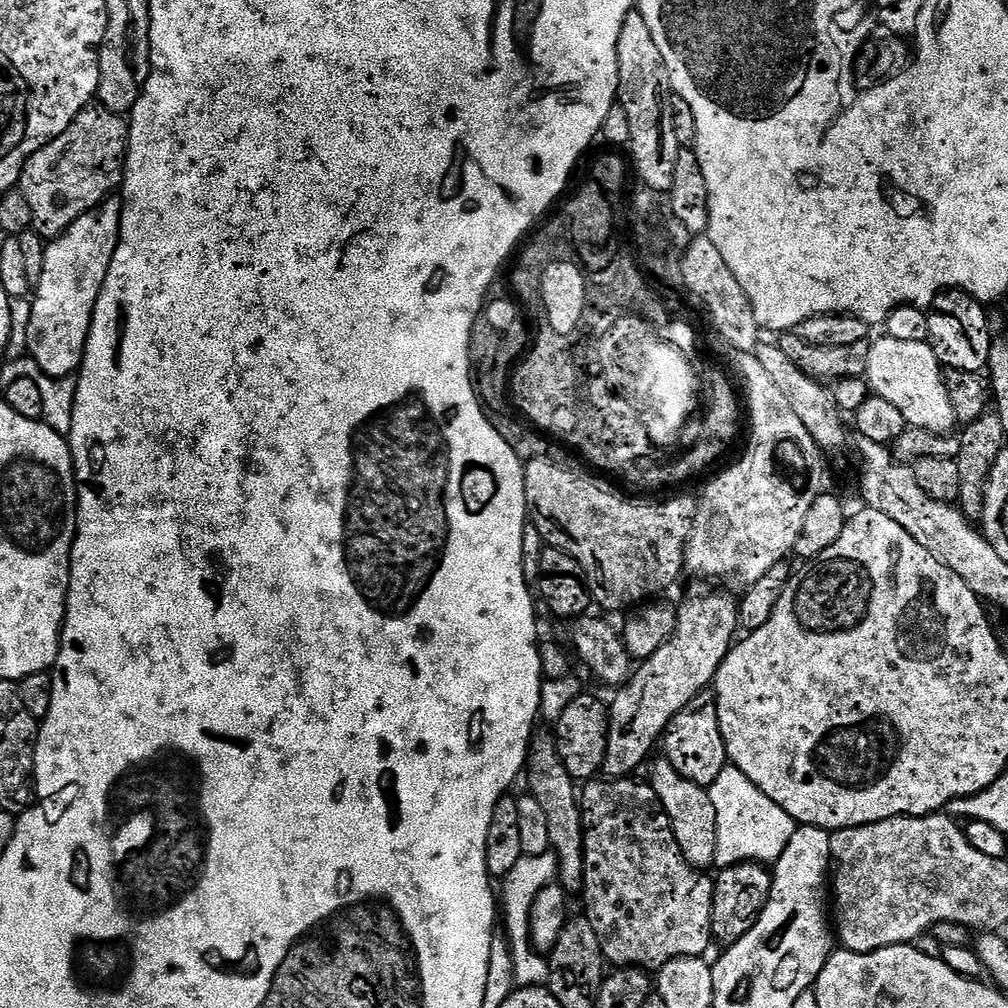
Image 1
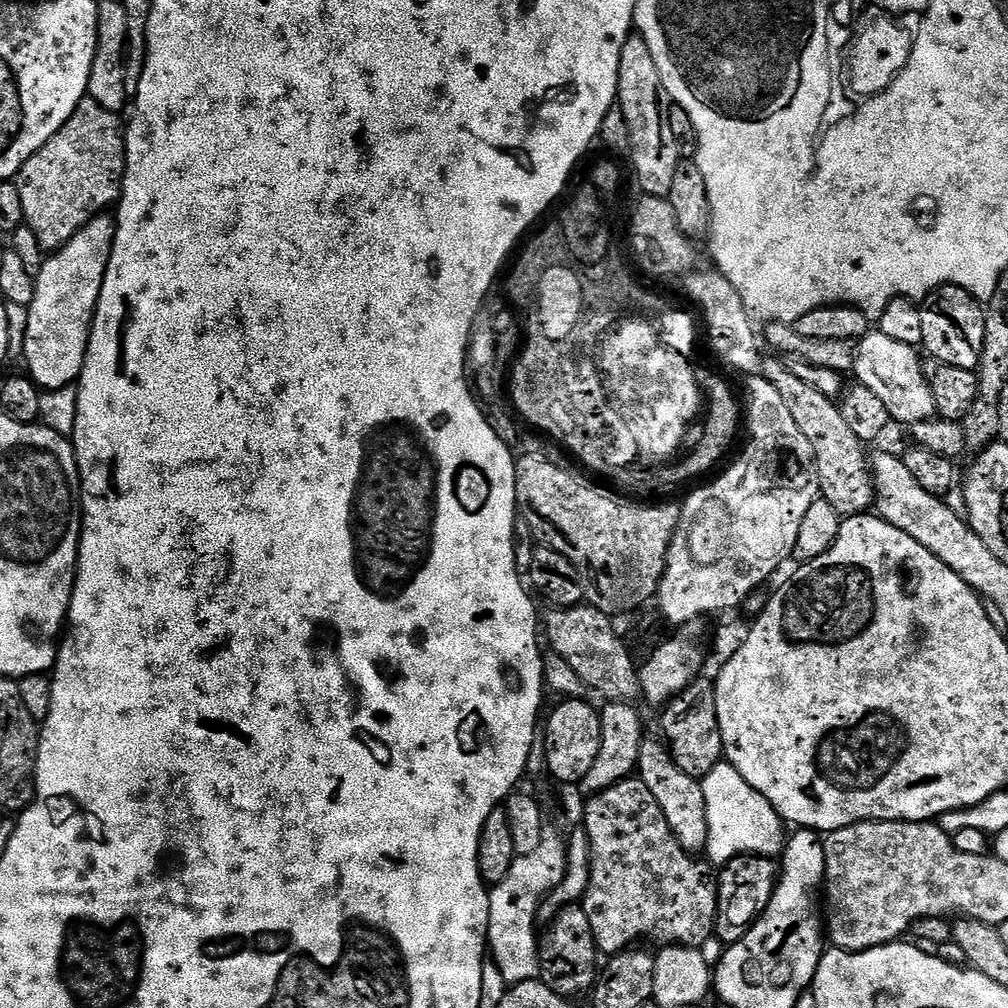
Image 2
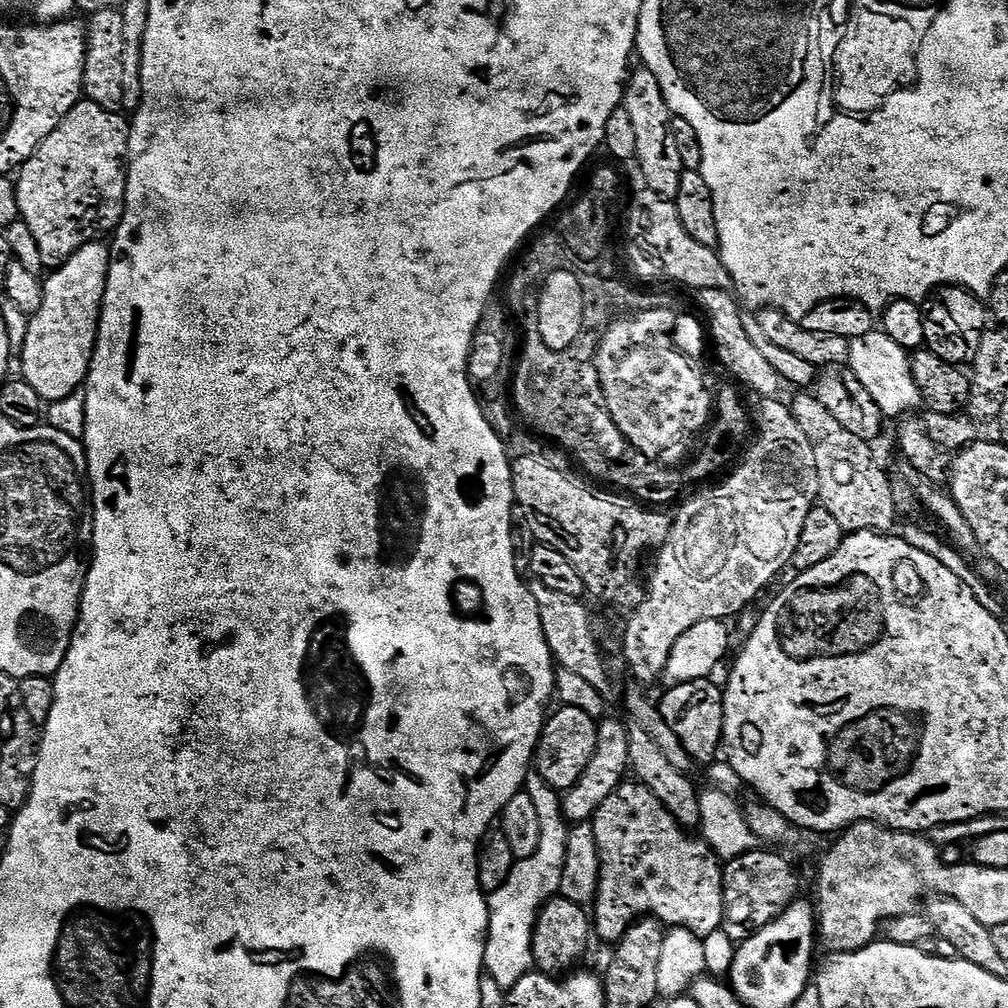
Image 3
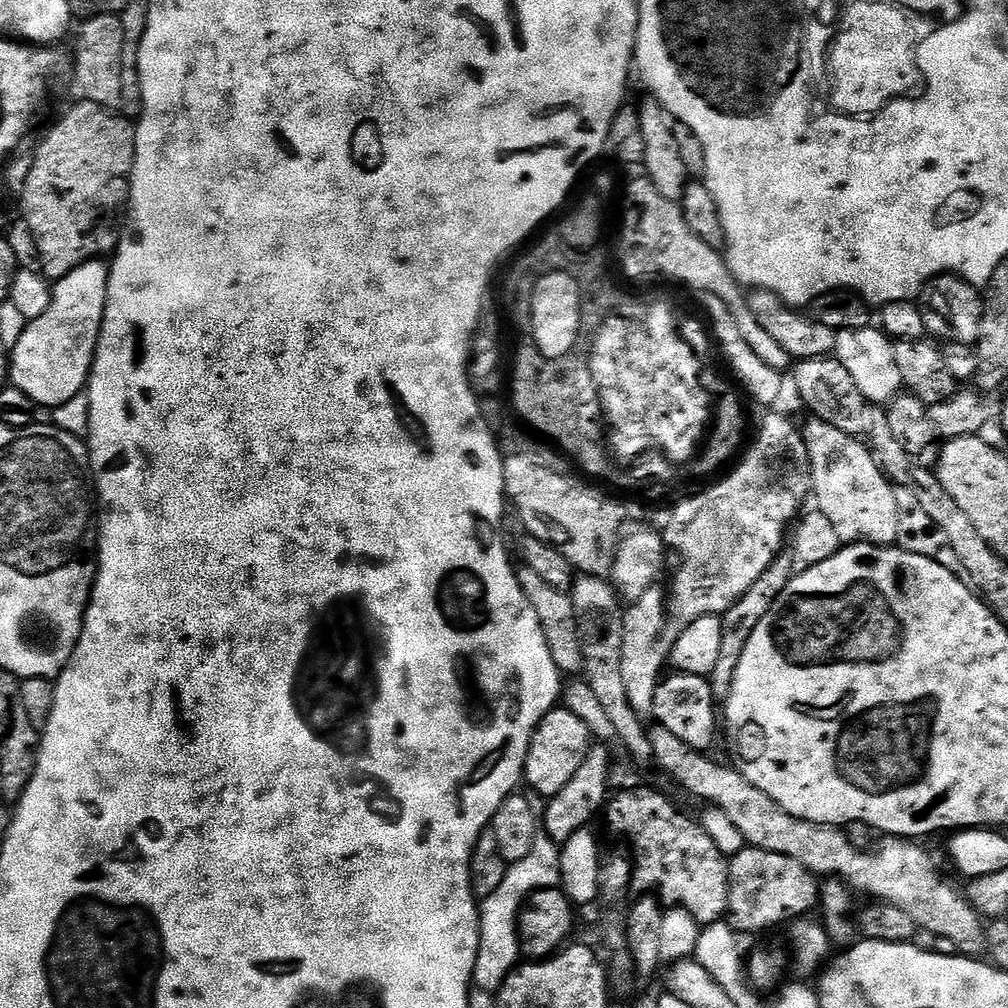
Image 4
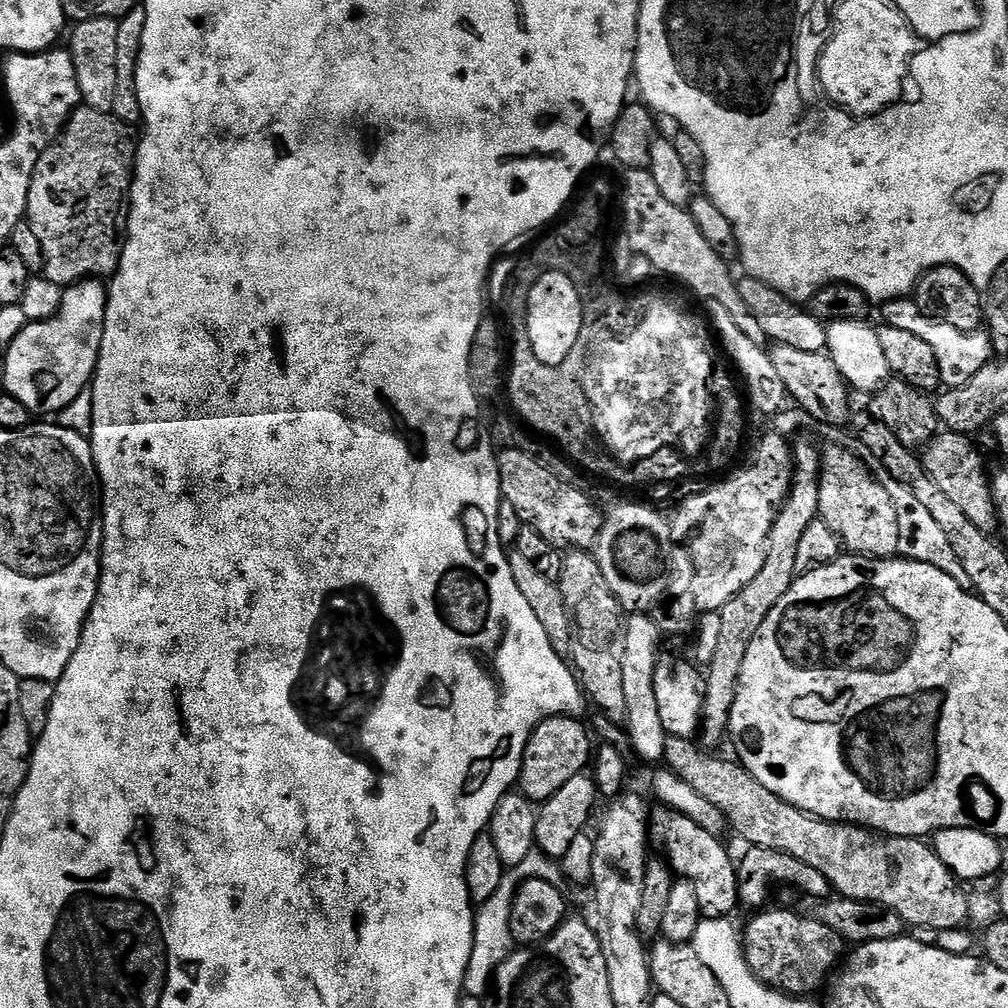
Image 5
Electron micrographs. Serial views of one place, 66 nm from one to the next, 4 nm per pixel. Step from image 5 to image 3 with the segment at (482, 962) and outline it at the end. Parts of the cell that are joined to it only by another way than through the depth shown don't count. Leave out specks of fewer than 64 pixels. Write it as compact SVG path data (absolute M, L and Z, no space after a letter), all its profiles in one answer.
M535 770L529 771L523 791L530 794L534 807L538 809L538 822L542 822L542 842L530 858L517 860L510 870L510 878L498 886L488 897L488 941L484 955L484 971L494 978L502 989L513 988L534 968L532 935L536 919L544 904L561 891L563 886L563 867L566 866L566 850L570 824L564 818L564 802L561 793L551 788Z

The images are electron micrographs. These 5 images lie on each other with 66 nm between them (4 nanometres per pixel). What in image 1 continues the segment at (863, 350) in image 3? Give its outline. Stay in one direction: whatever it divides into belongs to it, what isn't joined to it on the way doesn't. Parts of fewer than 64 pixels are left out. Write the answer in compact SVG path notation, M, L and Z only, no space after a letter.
M881 335L881 340L873 339L868 349L868 370L866 383L875 395L886 398L886 402L894 402L898 410L902 410L905 425L930 430L941 434L948 434L957 427L958 421L954 414L954 406L950 406L950 394L944 381L946 375L940 360L927 342L898 342L898 338Z

